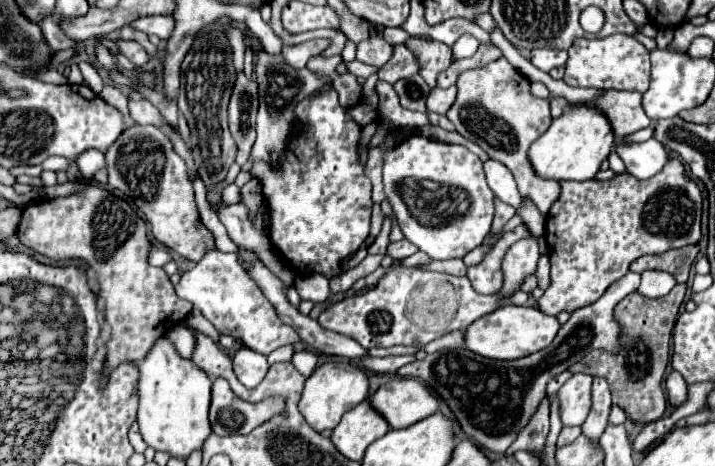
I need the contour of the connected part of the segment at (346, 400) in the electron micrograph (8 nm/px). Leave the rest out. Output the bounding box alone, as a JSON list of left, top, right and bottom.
[299,362,369,432]

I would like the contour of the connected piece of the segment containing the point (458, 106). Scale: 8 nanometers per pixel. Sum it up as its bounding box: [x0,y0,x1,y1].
[447,56,559,214]

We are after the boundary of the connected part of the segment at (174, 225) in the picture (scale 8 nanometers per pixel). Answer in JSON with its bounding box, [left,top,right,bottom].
[105,124,215,260]

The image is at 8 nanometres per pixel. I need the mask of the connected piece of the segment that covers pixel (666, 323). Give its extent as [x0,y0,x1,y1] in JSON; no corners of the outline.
[569,284,687,424]

